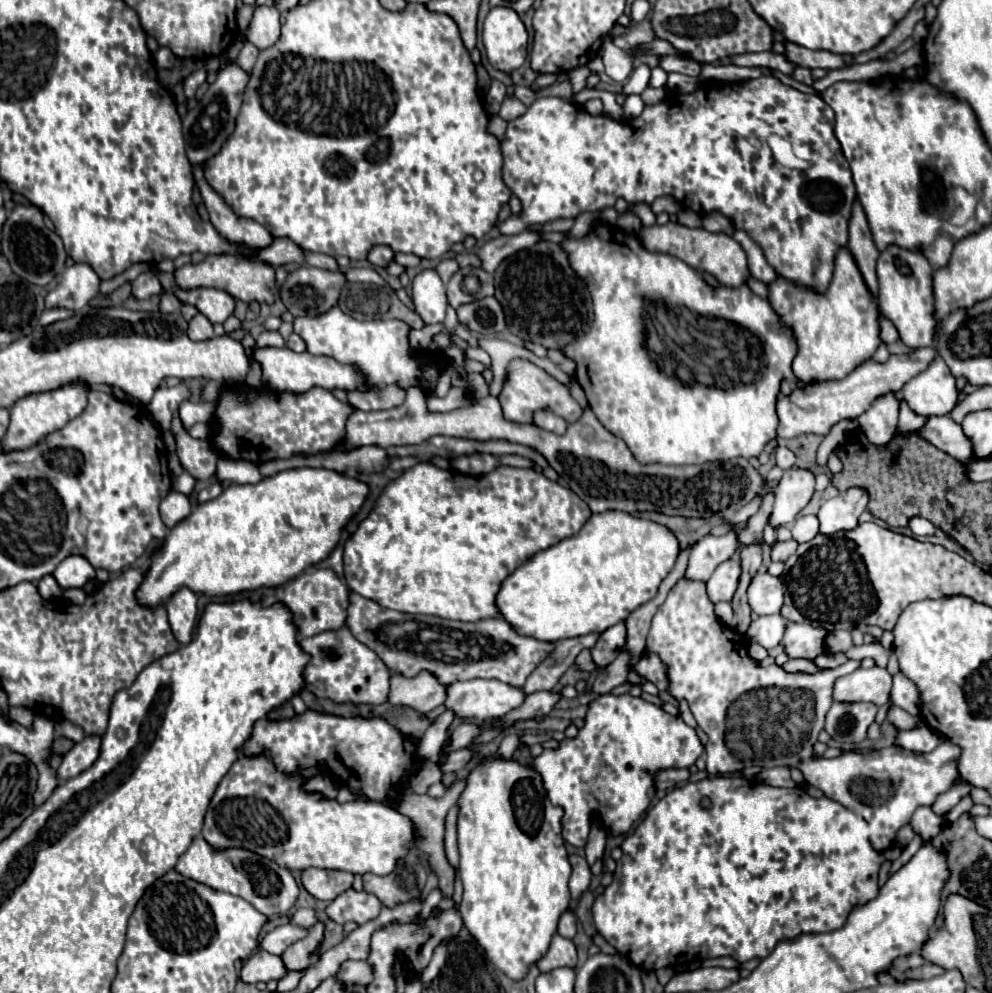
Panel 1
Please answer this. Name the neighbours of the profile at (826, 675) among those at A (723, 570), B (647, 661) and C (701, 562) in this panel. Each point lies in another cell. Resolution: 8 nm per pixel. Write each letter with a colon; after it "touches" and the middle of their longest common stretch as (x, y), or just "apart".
A: touches (707, 593)
B: touches (663, 663)
C: touches (694, 579)

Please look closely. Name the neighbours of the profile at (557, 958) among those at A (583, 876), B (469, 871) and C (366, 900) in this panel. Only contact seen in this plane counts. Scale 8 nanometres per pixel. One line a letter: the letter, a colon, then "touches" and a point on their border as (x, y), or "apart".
A: apart
B: touches (548, 949)
C: apart

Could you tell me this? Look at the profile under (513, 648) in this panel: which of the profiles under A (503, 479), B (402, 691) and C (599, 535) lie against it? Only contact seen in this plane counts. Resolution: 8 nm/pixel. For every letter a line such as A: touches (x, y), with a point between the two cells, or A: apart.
A: touches (422, 613)
B: touches (417, 675)
C: touches (526, 635)

